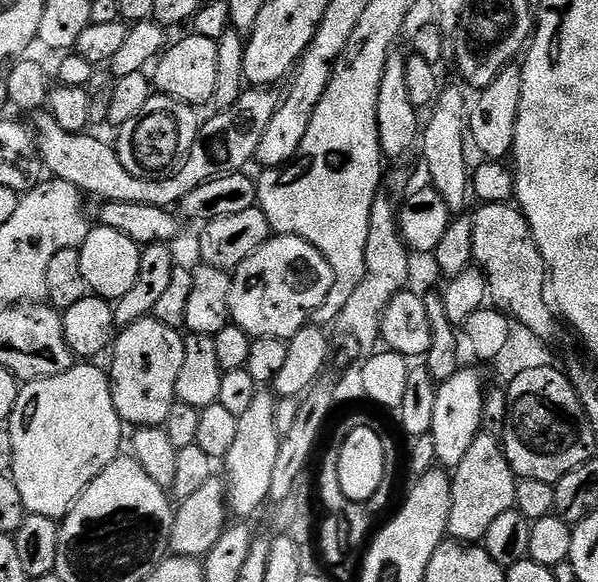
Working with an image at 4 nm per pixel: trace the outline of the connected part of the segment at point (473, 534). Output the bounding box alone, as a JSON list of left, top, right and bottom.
[448,431,518,543]

